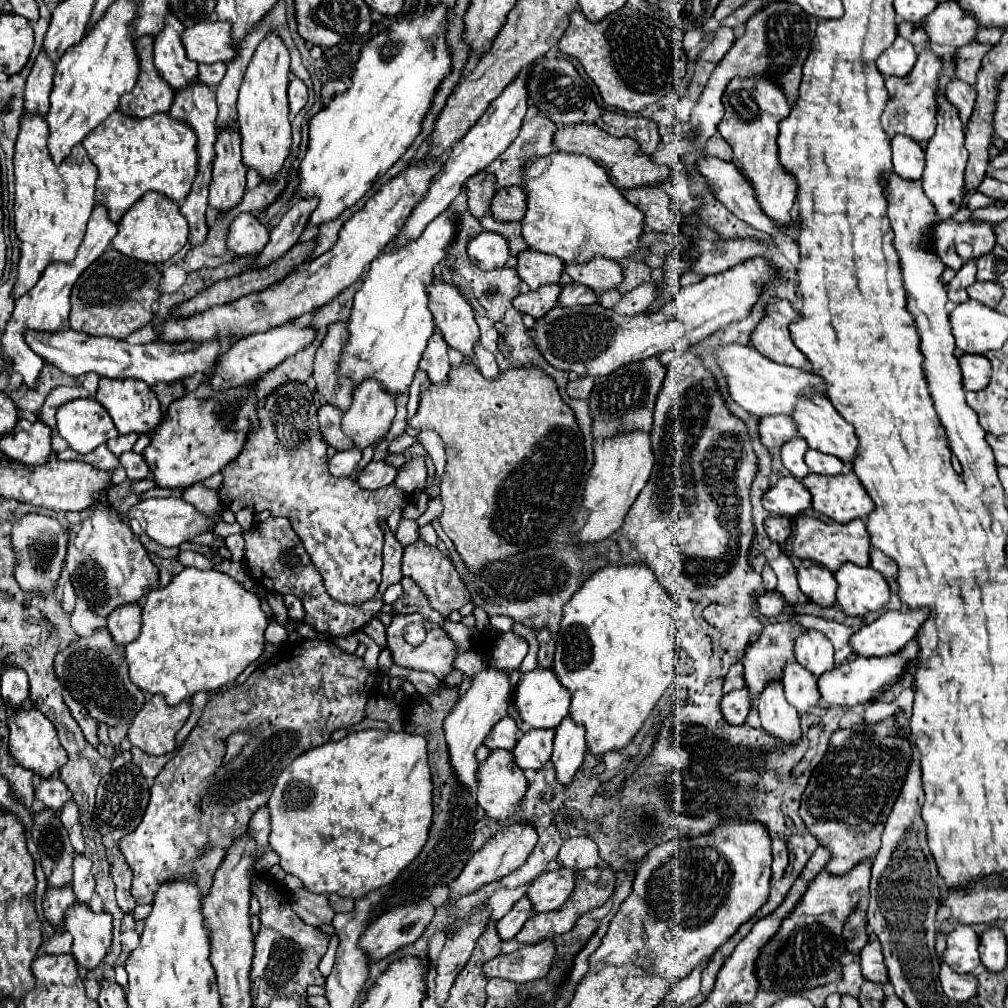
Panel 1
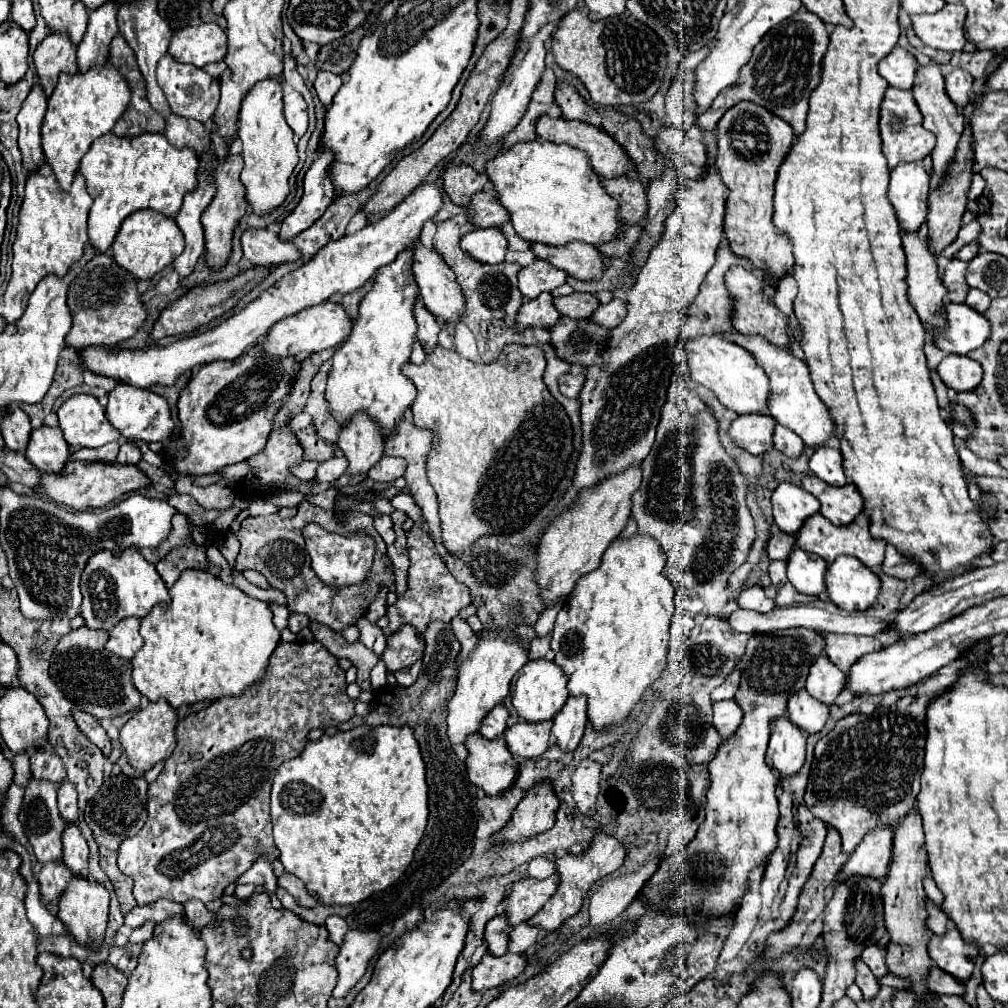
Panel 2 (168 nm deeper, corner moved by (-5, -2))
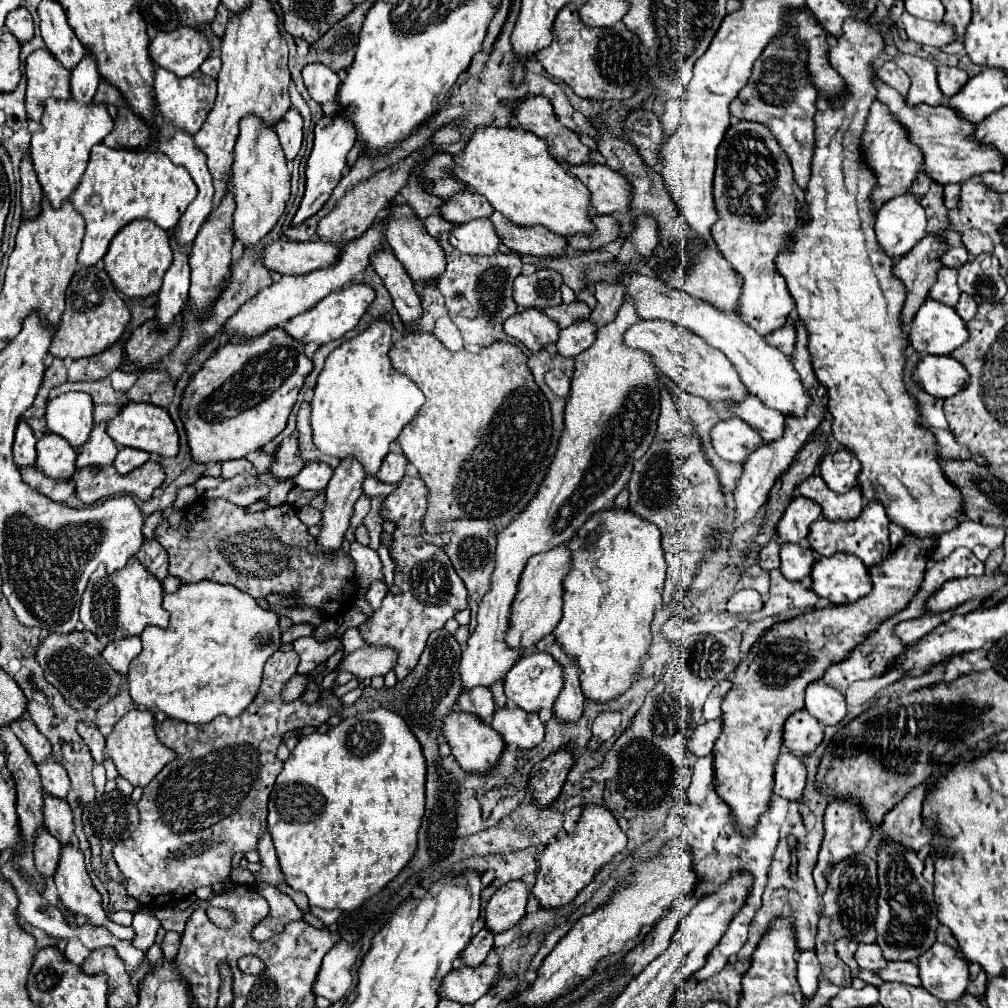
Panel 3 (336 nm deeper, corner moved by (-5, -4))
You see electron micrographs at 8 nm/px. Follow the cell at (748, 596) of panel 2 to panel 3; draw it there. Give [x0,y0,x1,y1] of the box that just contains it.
[728,590,764,614]

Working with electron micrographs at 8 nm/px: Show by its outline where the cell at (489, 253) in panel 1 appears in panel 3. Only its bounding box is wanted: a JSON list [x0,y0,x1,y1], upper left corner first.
[448,220,502,256]

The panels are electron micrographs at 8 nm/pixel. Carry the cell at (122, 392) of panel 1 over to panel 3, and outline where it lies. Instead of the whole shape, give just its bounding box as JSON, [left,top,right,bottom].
[108,402,178,456]

